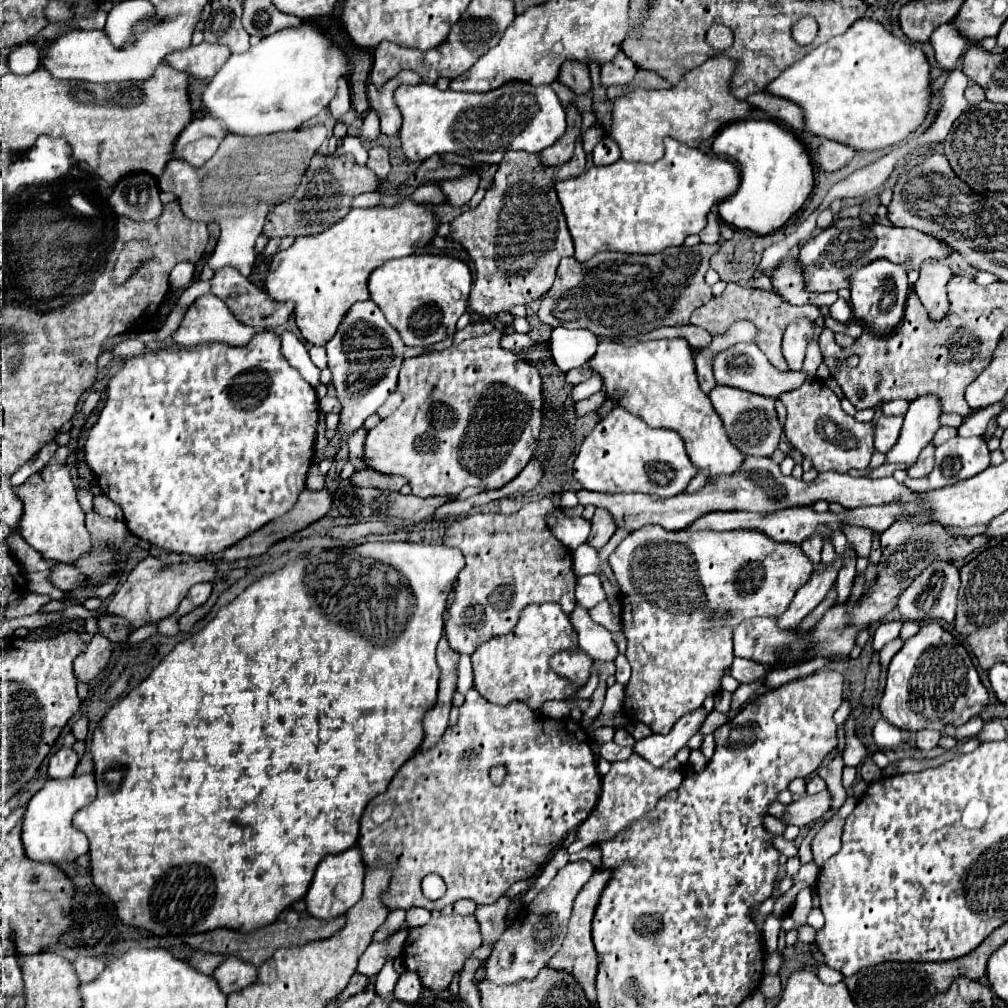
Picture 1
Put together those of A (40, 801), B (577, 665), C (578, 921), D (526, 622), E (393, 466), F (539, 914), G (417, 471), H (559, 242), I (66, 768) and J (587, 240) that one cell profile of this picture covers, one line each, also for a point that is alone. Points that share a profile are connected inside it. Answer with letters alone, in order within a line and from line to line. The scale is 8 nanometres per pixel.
A
B
C
D
E G
F
H
I
J

